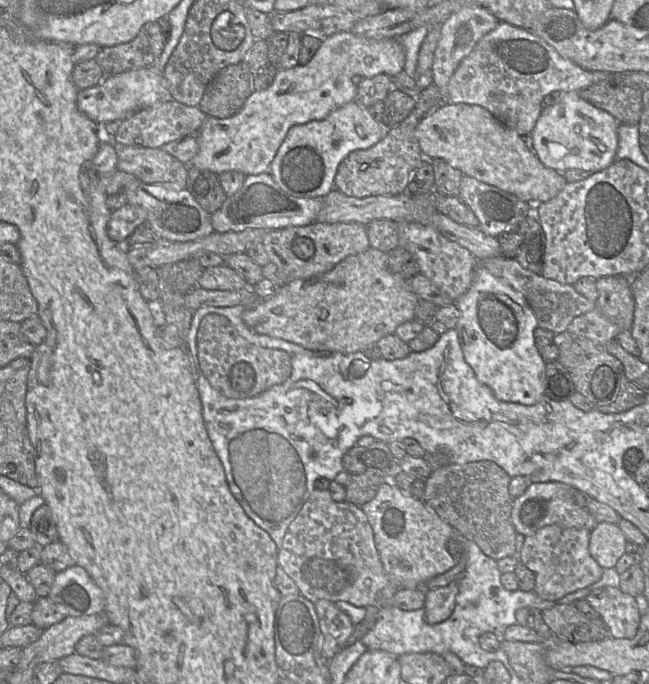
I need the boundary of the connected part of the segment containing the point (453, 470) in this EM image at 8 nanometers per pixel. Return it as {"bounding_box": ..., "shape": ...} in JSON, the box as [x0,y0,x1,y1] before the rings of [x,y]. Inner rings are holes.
{"bounding_box":[424,460,516,561],"shape":[[[488,460],[441,466],[426,479],[424,503],[458,534],[475,542],[485,555],[497,561],[516,554],[510,480],[501,467]]]}

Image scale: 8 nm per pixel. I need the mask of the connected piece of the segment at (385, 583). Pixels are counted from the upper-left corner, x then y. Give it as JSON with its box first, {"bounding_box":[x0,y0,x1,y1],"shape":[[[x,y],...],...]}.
{"bounding_box":[277,489,404,608],"shape":[[[313,489],[309,498],[305,501],[297,516],[290,523],[287,532],[284,535],[282,546],[278,551],[277,559],[278,566],[280,566],[284,570],[284,572],[296,583],[300,593],[312,603],[315,603],[317,600],[326,599],[332,602],[346,601],[359,607],[376,606],[380,608],[386,605],[393,604],[394,595],[399,589],[404,589],[399,588],[399,585],[393,583],[390,580],[389,576],[386,574],[383,568],[383,563],[380,559],[375,545],[373,530],[362,508],[346,501],[333,501],[328,490]]]}

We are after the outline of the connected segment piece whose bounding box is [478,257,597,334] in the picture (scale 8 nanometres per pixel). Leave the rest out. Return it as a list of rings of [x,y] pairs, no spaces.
[[[492,257],[480,260],[478,263],[493,276],[521,293],[536,316],[538,327],[552,331],[554,334],[565,332],[574,318],[597,308],[596,302],[589,301],[579,294],[573,285],[561,284],[527,270],[516,258]]]

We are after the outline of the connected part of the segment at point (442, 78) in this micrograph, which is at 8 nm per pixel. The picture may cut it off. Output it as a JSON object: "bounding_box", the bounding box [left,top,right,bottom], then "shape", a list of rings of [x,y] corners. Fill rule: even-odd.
{"bounding_box":[431,6,499,103],"shape":[[[465,6],[453,13],[441,25],[441,36],[434,53],[431,81],[439,88],[443,103],[448,101],[448,85],[459,63],[473,50],[477,42],[499,24],[498,18],[481,6]]]}

